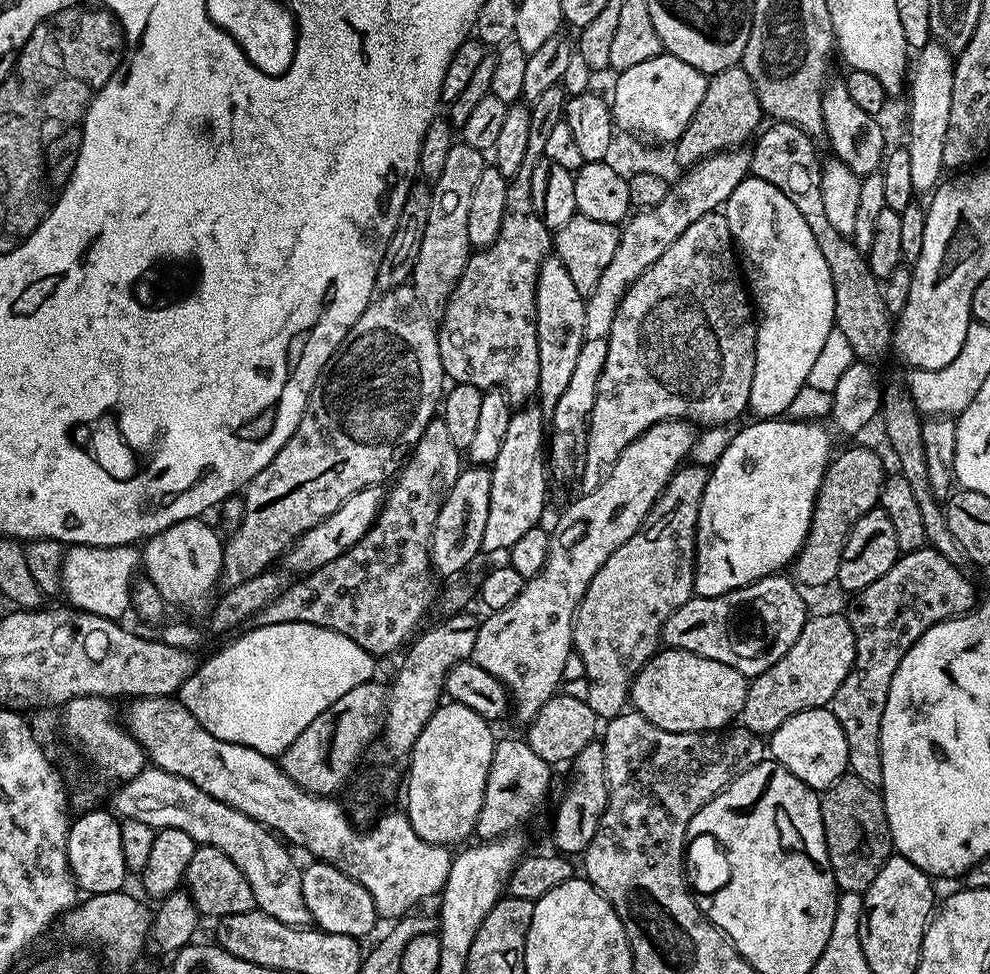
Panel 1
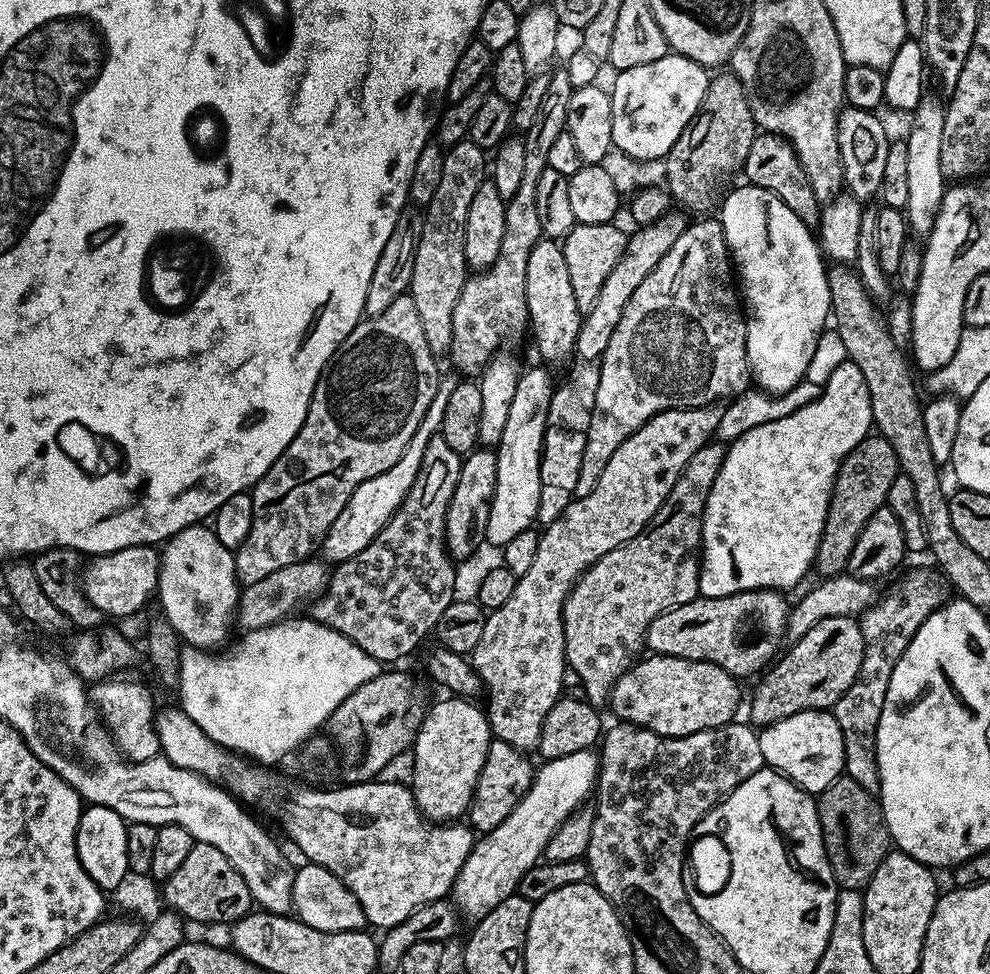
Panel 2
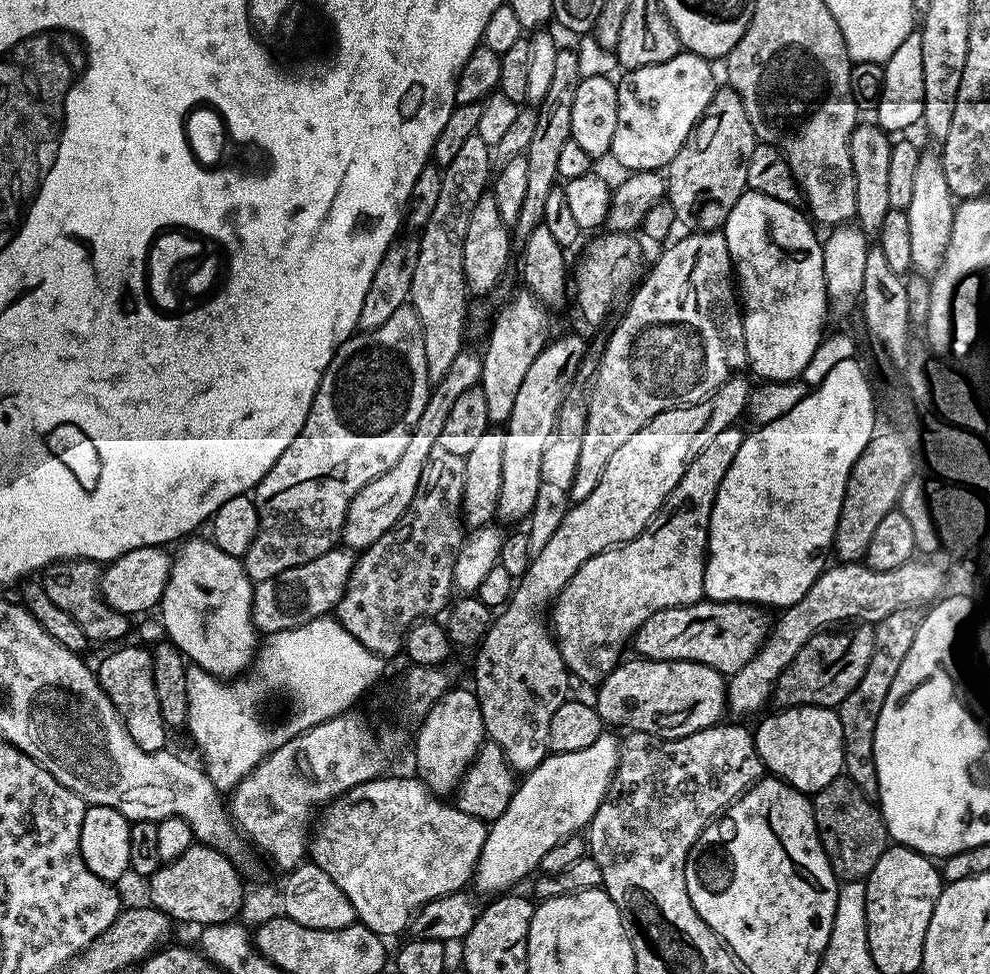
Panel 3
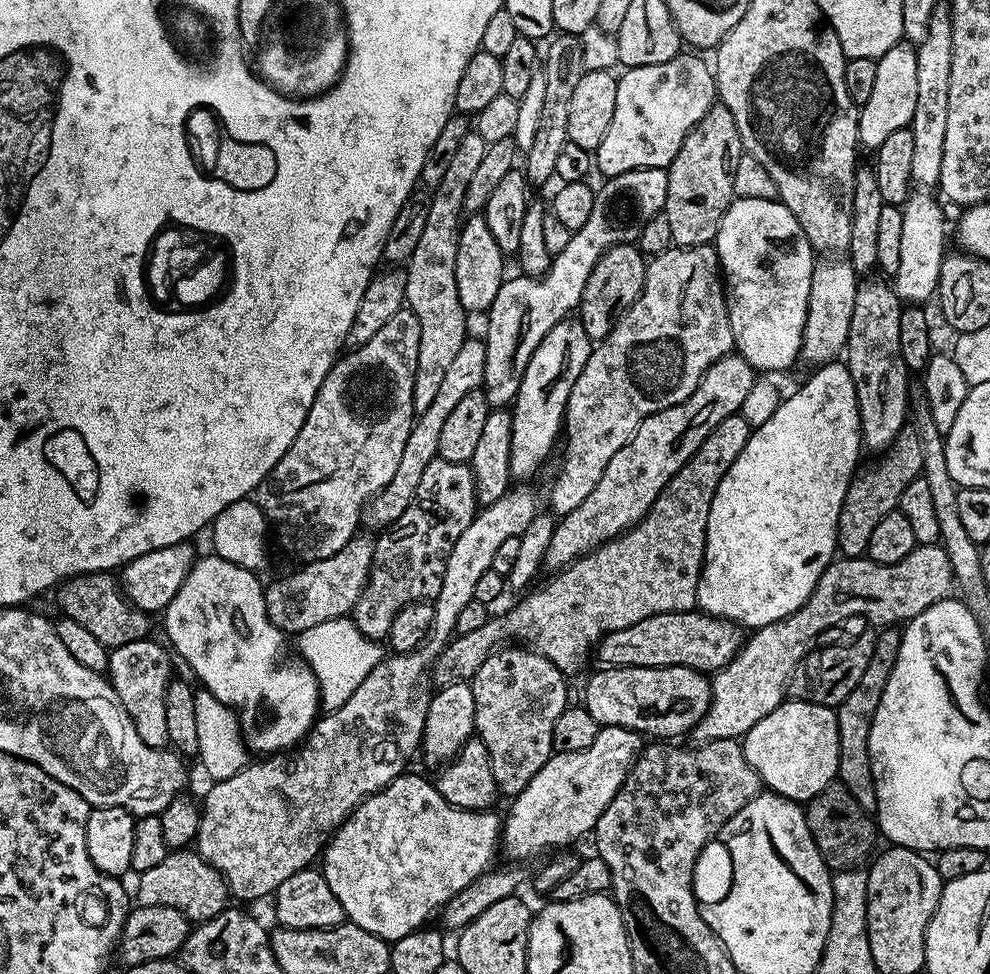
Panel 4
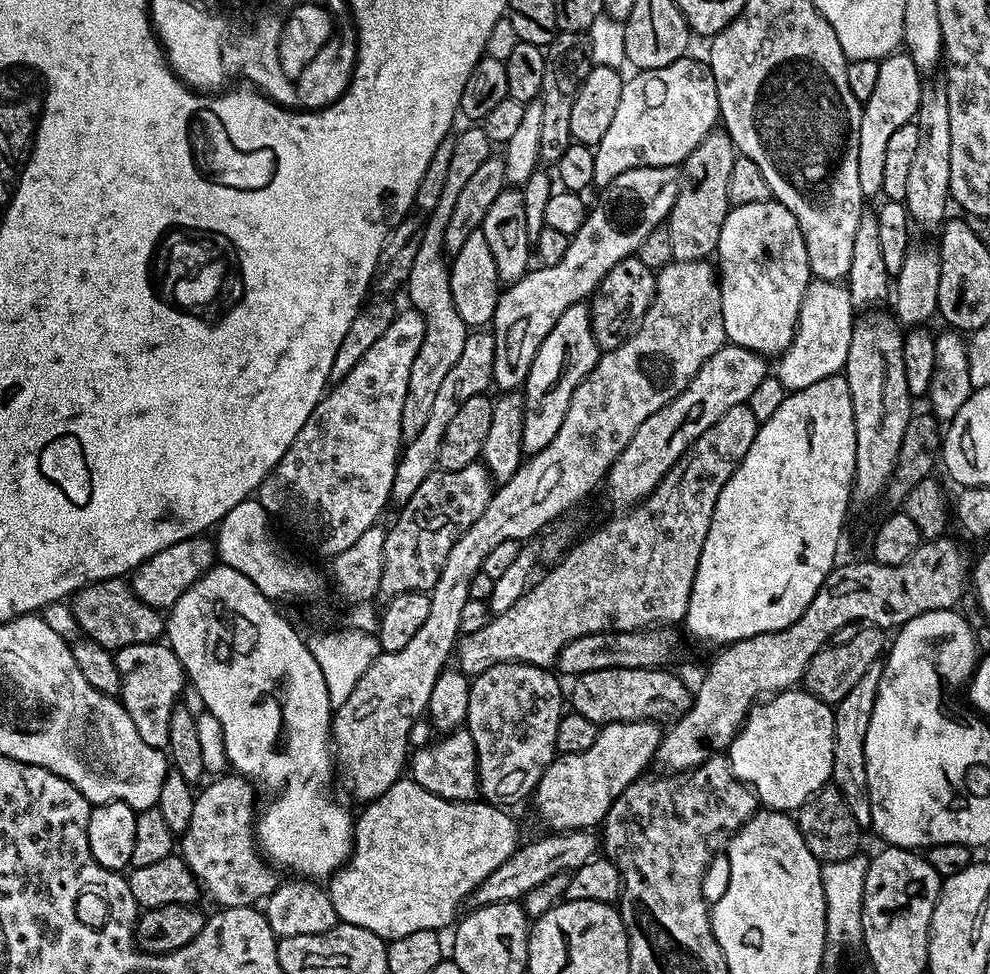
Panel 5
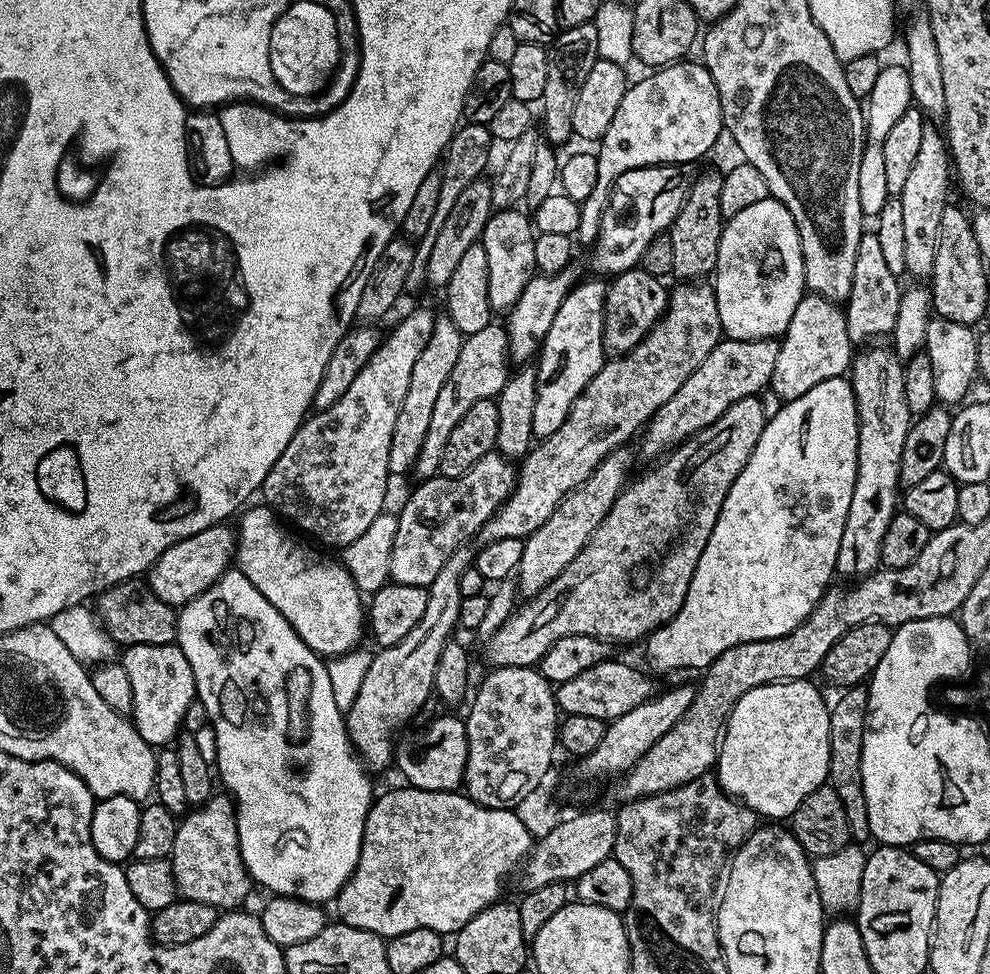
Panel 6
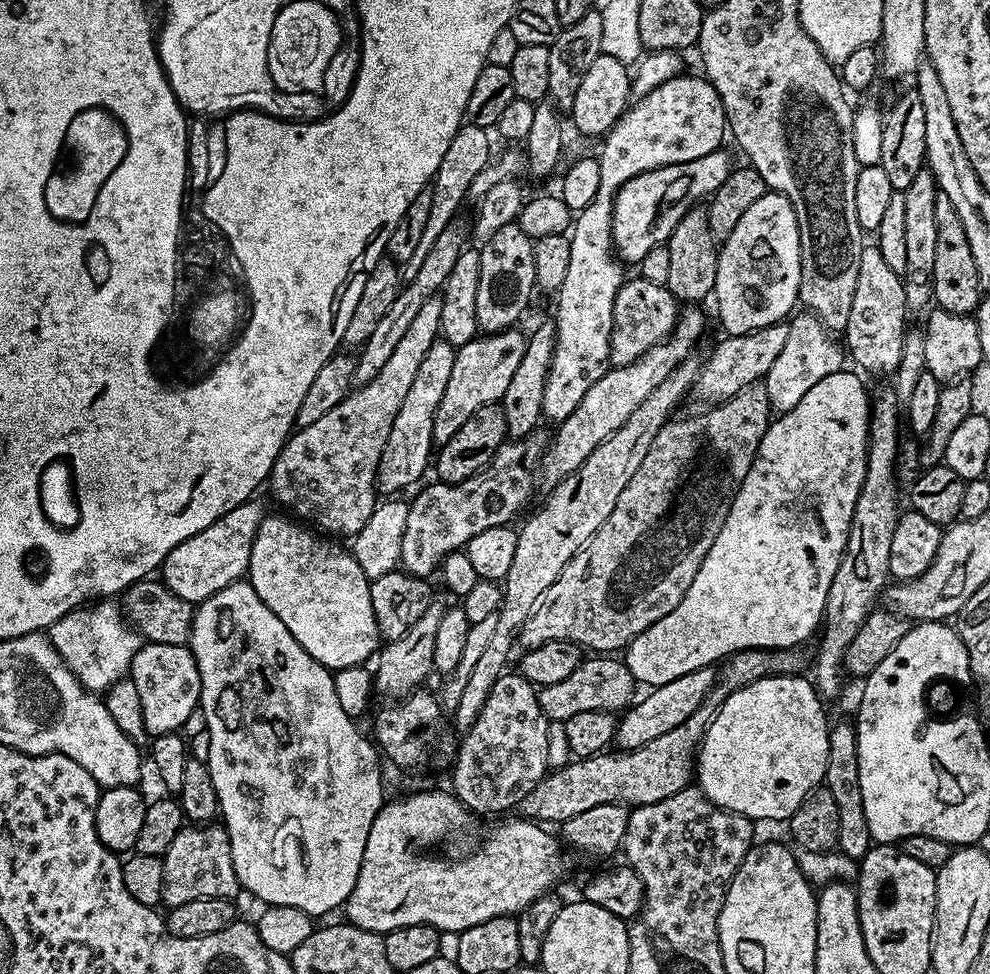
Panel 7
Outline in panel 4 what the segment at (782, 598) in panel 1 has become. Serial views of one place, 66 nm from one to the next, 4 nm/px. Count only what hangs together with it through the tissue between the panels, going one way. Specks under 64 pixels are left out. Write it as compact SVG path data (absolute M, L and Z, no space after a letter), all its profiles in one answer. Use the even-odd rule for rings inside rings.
M693 610L690 612L663 612L662 614L654 614L650 618L642 618L642 622L634 622L634 626L626 626L622 630L614 630L601 636L599 644L595 645L594 656L601 661L601 665L609 668L665 668L666 666L686 666L687 668L695 668L698 672L705 674L714 674L722 666L728 663L740 653L740 648L744 645L746 639L745 629L733 622L733 620L723 620L721 616L709 616L707 612Z

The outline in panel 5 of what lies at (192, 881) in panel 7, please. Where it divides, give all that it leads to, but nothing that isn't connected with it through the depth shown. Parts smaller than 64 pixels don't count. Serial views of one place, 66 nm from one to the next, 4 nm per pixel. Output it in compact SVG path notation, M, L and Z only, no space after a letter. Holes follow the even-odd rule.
M239 774L231 775L195 793L189 828L179 837L178 852L206 896L208 892L220 908L247 908L267 901L274 879L254 843L253 785Z

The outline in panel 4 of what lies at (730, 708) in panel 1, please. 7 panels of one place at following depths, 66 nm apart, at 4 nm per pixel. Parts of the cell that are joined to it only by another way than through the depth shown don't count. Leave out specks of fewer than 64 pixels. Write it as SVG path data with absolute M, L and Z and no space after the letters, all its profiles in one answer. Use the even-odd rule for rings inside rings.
M666 666L665 668L609 668L599 669L584 684L582 707L588 711L590 718L605 728L622 726L639 732L648 738L672 738L668 736L687 737L699 722L708 702L712 699L712 686L709 677L695 668L686 666Z

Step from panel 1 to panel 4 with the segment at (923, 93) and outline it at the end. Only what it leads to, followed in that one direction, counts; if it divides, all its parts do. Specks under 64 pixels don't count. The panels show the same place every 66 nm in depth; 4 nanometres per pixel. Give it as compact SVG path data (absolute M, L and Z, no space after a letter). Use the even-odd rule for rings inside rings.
M916 190L909 195L902 205L904 217L902 218L902 247L898 257L898 270L894 277L896 296L905 305L924 306L927 300L937 295L940 287L940 271L946 255L944 248L944 212L940 209L941 201L935 195L924 190Z

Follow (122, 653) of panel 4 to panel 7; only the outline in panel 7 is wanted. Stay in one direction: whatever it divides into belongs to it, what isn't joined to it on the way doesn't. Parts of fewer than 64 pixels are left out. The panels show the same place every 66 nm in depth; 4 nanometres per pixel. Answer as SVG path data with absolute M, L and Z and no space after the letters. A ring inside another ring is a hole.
M145 643L138 650L138 654L134 654L130 677L138 689L138 699L142 702L142 718L146 722L149 737L179 733L183 729L183 724L192 715L197 715L200 702L200 675L191 647L182 644L166 646L165 644Z

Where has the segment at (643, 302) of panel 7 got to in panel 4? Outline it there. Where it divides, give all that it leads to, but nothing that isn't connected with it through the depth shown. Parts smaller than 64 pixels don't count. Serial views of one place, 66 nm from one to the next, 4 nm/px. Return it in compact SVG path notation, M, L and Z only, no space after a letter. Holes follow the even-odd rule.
M635 243L615 244L602 254L602 258L598 258L594 270L590 270L590 278L586 278L578 309L580 325L593 342L605 340L616 321L640 297L647 269L646 257Z

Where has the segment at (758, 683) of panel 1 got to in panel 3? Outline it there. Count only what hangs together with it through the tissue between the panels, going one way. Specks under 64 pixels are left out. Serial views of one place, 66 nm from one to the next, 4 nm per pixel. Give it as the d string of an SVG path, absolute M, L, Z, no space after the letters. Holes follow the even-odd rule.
M856 626L853 632L844 630L821 630L812 636L794 654L794 662L782 670L776 680L774 700L780 703L781 709L818 706L819 708L836 708L862 682L866 666L870 666L872 653L872 628Z

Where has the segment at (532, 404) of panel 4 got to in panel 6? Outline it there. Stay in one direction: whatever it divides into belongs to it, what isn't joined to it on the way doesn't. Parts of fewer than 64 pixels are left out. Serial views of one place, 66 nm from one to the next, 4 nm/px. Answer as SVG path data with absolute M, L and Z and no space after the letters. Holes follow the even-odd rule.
M584 280L566 294L554 322L539 345L536 370L536 397L534 398L533 437L546 438L566 422L570 406L606 363L604 355L604 294L605 281Z

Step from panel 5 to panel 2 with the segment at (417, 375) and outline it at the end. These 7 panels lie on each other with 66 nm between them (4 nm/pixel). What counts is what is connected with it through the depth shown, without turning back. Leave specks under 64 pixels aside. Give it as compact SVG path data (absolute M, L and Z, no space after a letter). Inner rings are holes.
M463 139L451 145L444 153L442 179L434 198L426 206L423 213L424 229L418 242L418 250L414 254L414 278L410 295L414 298L414 306L418 306L418 318L422 318L422 330L426 333L426 344L430 346L433 356L443 357L452 347L454 334L454 306L458 302L458 294L462 294L462 286L470 269L466 262L464 239L466 238L466 213L470 211L470 202L478 186L486 179L486 152L479 148L473 140Z

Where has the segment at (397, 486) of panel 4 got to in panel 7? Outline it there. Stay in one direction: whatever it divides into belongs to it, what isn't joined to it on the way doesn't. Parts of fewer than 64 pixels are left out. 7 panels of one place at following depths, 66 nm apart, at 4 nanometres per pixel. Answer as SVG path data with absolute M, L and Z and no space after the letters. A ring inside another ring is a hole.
M519 327L505 328L502 332L477 335L475 340L466 342L466 346L456 349L454 358L454 371L450 373L450 383L446 385L446 391L442 393L442 402L438 402L438 411L434 413L434 438L433 445L439 446L450 442L454 438L458 426L478 410L483 404L495 404L506 394L506 386L510 386L510 377L514 370L518 370L518 362L522 362L522 354L528 345L525 333Z

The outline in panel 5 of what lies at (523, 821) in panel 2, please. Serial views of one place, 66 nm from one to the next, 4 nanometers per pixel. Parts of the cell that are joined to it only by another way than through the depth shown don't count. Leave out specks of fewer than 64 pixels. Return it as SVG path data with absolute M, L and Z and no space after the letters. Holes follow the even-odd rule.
M651 718L603 725L590 750L557 755L544 769L534 791L537 814L549 824L549 829L558 832L595 829L617 796L641 779L640 771L653 763L661 735L661 725Z

